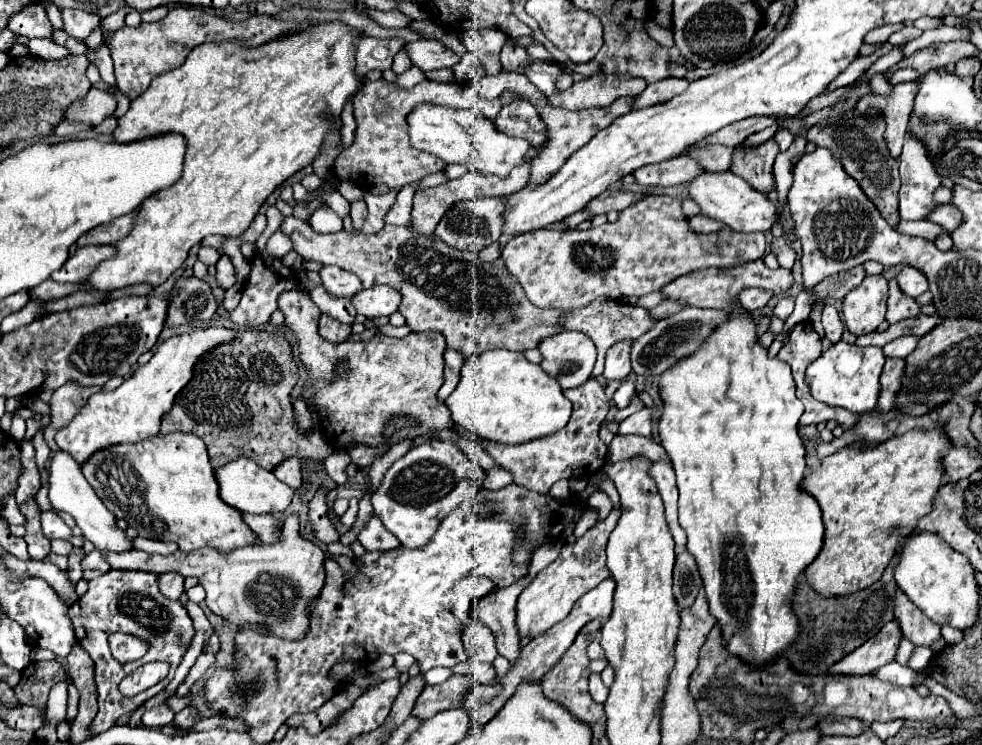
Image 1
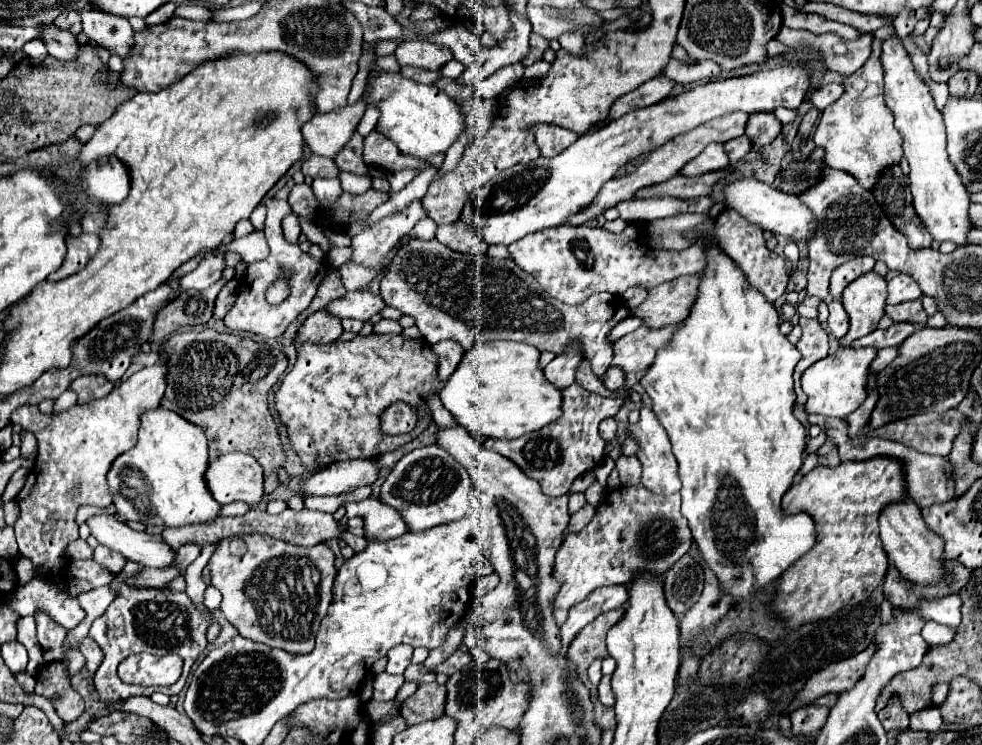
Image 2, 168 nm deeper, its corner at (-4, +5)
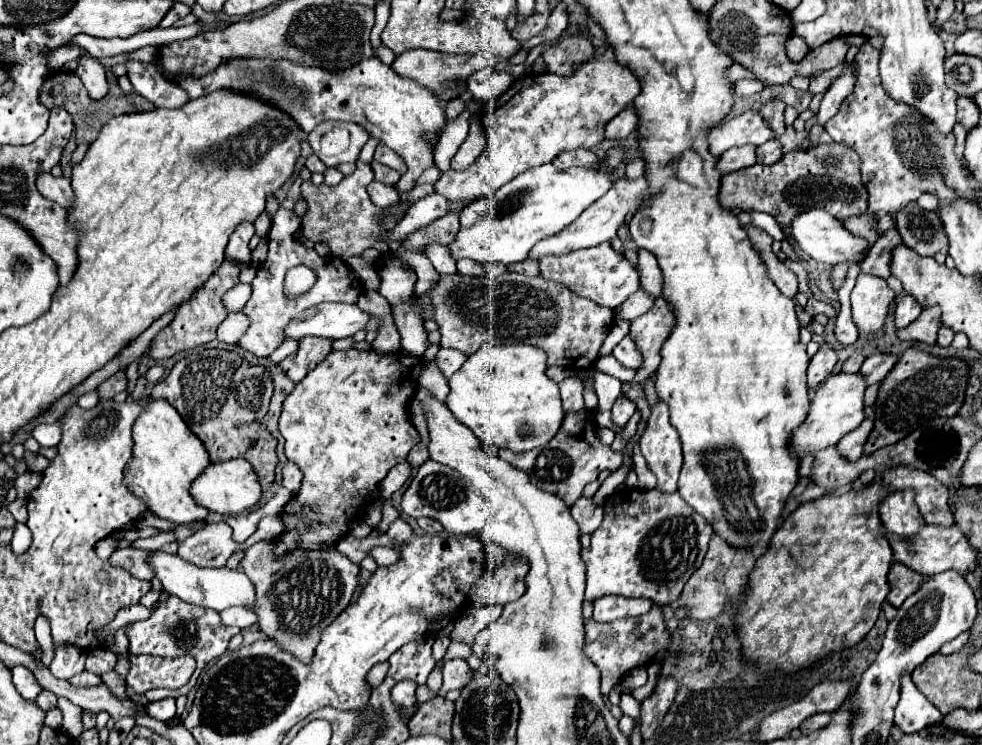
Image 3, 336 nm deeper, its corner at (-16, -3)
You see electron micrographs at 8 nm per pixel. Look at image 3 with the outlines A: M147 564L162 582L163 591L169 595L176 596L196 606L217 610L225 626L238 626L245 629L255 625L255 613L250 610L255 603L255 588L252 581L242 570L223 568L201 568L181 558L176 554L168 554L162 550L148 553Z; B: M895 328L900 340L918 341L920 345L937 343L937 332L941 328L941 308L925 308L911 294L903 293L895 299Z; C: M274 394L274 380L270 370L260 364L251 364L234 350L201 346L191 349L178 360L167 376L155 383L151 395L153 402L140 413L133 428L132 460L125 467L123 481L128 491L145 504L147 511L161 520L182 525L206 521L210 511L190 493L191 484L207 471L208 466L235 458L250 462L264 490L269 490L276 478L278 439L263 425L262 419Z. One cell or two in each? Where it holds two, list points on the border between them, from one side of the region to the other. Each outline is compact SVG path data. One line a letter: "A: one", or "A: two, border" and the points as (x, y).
A: two, border (249, 608), (232, 605), (219, 613)
B: two, border (924, 307), (913, 320), (897, 329)
C: two, border (153, 399), (164, 399), (171, 405), (189, 429), (201, 441), (213, 463)

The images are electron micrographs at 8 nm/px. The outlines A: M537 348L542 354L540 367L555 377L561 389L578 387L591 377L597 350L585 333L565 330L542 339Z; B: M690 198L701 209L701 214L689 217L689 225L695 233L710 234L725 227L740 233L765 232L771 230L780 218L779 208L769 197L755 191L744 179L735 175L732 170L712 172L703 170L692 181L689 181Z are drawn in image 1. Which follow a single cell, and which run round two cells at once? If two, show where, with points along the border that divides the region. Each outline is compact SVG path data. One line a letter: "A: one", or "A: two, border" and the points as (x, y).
A: one
B: two, border (701, 214), (721, 221), (727, 226)

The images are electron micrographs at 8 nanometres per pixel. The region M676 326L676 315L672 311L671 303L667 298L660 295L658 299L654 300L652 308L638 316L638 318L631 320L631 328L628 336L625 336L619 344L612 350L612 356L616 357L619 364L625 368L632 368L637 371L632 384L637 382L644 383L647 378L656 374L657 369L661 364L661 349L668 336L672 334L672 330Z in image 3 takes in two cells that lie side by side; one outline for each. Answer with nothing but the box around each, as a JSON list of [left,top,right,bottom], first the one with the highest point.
[[630,295,676,384],[612,335,644,370]]

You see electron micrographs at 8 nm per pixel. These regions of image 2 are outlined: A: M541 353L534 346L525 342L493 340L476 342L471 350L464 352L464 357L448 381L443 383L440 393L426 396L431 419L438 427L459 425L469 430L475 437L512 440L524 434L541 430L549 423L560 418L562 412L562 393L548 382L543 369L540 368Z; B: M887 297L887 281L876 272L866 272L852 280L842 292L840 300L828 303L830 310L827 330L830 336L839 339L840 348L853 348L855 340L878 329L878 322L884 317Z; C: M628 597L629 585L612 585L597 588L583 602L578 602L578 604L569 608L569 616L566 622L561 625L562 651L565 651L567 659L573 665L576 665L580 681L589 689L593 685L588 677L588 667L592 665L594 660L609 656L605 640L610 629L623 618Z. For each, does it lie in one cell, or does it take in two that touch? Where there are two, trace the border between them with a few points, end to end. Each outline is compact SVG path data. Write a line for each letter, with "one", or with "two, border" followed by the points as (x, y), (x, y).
A: two, border (439, 393), (438, 397), (443, 407), (457, 424)
B: two, border (841, 300), (841, 304), (847, 314), (848, 329), (839, 339)
C: two, border (624, 607), (620, 606), (609, 609), (592, 619), (571, 640), (566, 651)

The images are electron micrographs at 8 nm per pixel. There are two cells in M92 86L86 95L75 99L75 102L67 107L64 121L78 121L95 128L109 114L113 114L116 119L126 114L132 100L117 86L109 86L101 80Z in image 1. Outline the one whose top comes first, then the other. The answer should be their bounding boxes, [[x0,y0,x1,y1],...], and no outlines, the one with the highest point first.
[[92,80,132,119],[64,87,117,128]]

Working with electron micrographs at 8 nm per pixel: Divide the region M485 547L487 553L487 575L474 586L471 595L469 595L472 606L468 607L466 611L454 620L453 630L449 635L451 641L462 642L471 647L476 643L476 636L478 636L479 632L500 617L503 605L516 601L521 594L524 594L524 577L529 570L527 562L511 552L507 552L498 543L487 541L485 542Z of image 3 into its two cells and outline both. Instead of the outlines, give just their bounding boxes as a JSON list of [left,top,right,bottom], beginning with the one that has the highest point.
[[469,542,527,607],[449,604,503,646]]

